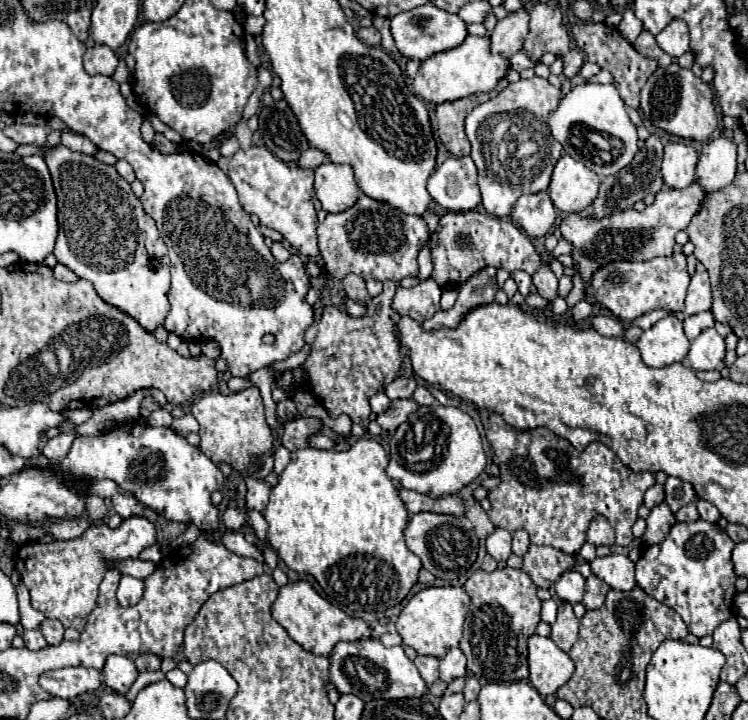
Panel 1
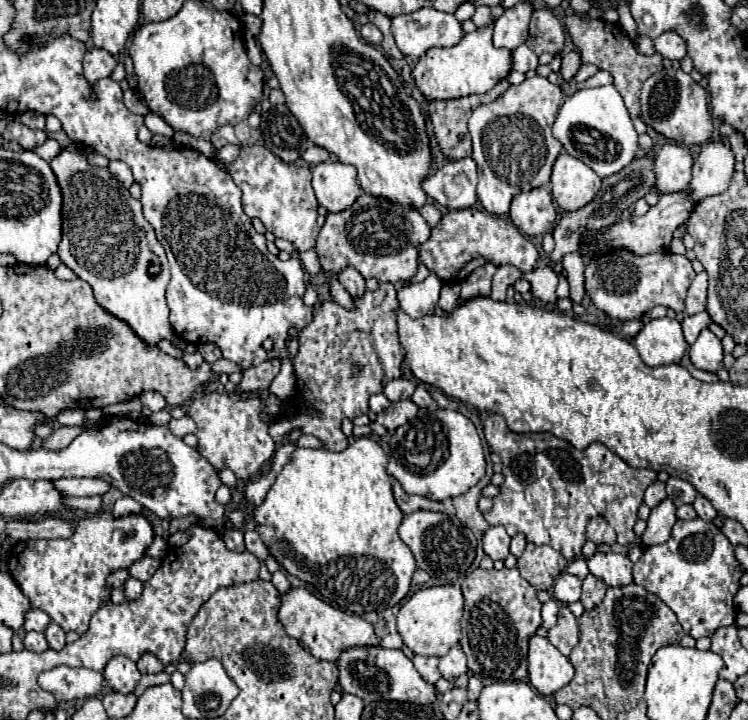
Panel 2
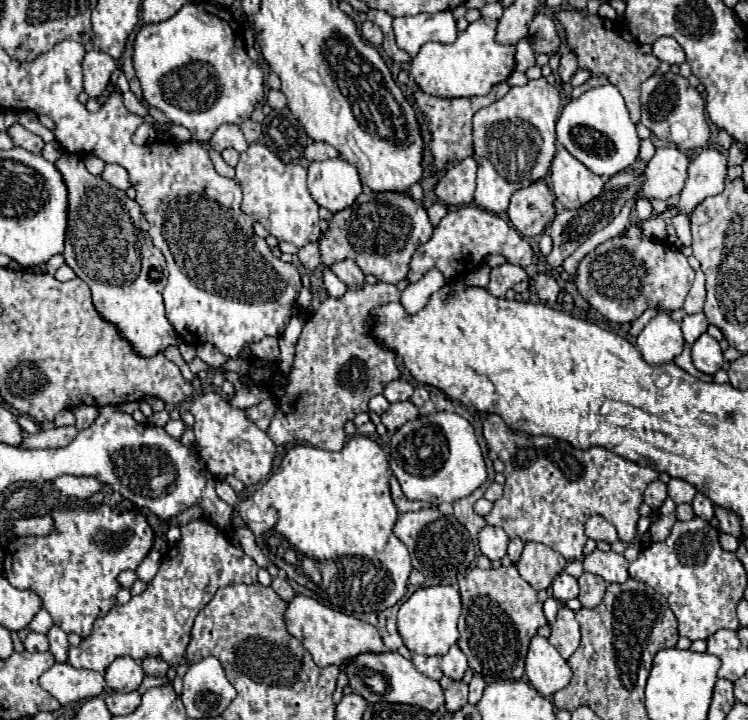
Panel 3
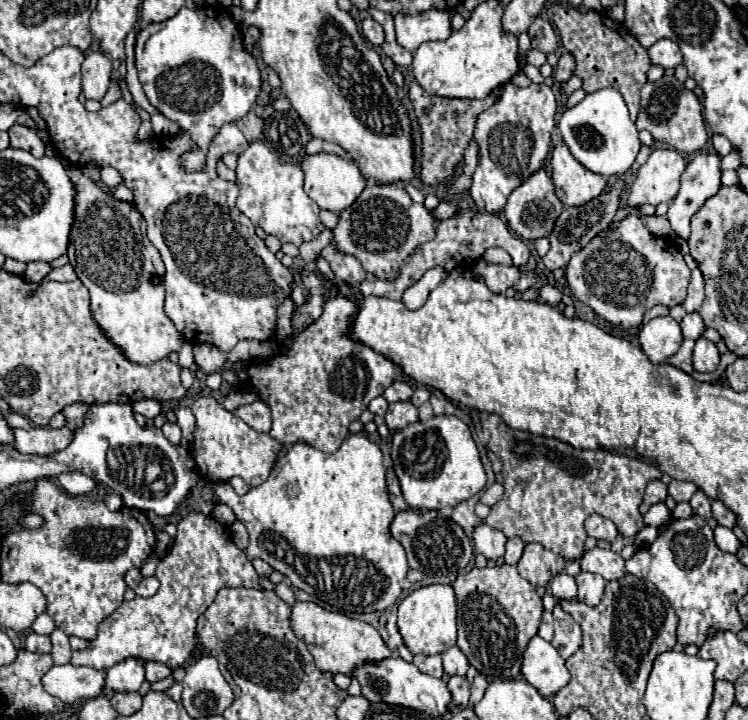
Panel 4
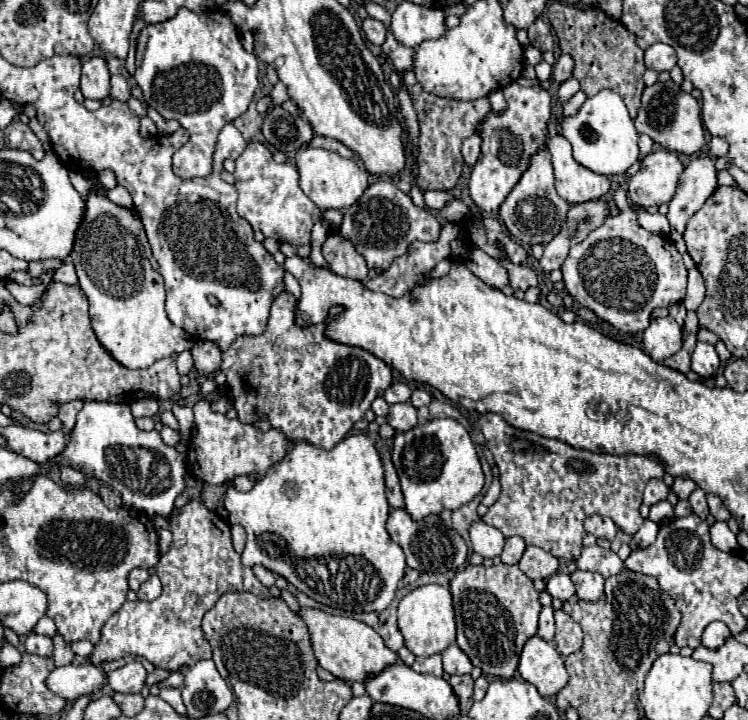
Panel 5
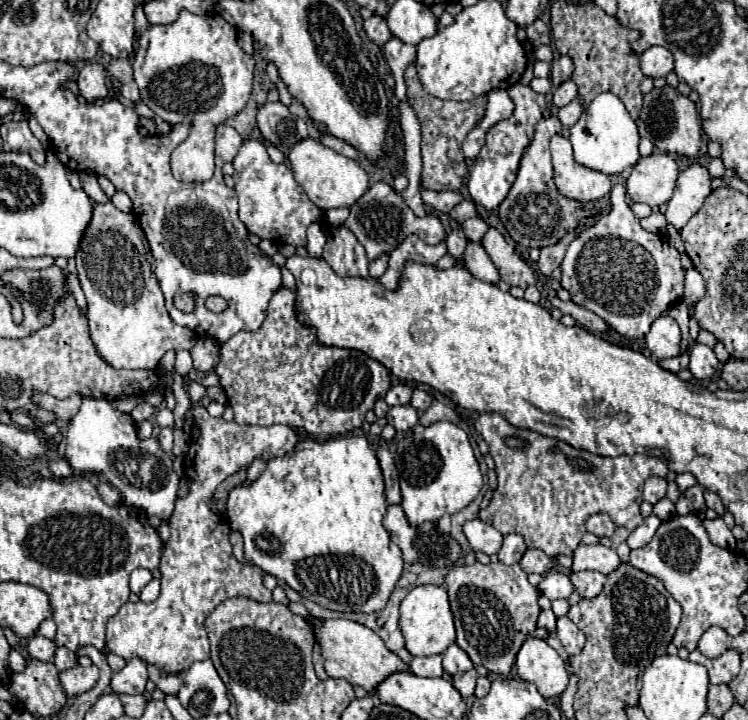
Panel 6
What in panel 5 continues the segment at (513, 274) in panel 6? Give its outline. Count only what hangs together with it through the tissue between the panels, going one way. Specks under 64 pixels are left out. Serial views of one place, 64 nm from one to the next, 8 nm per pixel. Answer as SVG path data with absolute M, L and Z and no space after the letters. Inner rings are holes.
M510 260L508 262L502 262L510 274L510 284L514 290L526 290L528 286L536 286L536 272L530 270L528 266L520 266L520 264L512 264Z

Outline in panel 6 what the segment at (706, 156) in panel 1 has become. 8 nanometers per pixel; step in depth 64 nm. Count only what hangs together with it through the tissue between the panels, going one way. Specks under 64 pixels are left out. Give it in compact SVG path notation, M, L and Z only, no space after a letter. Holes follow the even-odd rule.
M692 164L678 176L674 196L670 198L666 210L666 220L676 230L682 230L686 222L702 208L704 198L712 192L710 182L712 176L704 164Z

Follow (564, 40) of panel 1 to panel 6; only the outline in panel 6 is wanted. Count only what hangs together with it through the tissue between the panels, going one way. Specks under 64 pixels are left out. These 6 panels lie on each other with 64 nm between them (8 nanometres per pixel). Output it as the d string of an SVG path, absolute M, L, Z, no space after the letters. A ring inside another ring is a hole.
M538 18L538 20L534 20L528 28L526 28L526 32L528 32L528 42L536 48L536 46L542 46L542 44L550 44L550 30L548 30L548 26Z

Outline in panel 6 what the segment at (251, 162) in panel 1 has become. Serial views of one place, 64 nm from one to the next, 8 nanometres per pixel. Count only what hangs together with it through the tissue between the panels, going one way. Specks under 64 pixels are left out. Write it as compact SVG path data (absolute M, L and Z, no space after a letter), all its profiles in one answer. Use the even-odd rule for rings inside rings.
M246 140L234 158L234 190L238 194L238 216L252 234L268 238L276 244L306 246L306 230L320 218L320 208L310 202L306 192L294 180L292 168L286 164L274 164L258 140Z

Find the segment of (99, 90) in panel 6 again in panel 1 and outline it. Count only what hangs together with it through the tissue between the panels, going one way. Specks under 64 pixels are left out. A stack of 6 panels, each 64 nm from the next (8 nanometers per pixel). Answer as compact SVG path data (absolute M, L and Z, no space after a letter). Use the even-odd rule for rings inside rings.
M100 44L100 46L90 46L84 54L84 68L88 74L104 74L104 76L112 76L114 70L118 66L118 58L116 54Z

